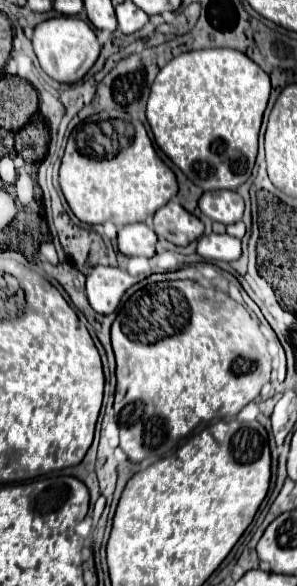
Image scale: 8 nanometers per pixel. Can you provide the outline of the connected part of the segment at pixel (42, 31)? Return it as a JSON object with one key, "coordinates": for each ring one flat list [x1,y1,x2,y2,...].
{"coordinates":[[55,17,39,23,33,33,33,49,41,69,59,83,77,83,95,65,101,45,93,29,77,17]]}

